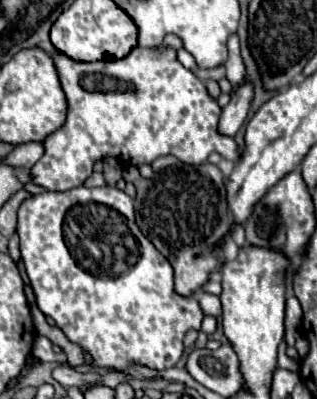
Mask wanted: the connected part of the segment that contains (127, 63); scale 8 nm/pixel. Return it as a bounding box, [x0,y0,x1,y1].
[29,47,239,191]

